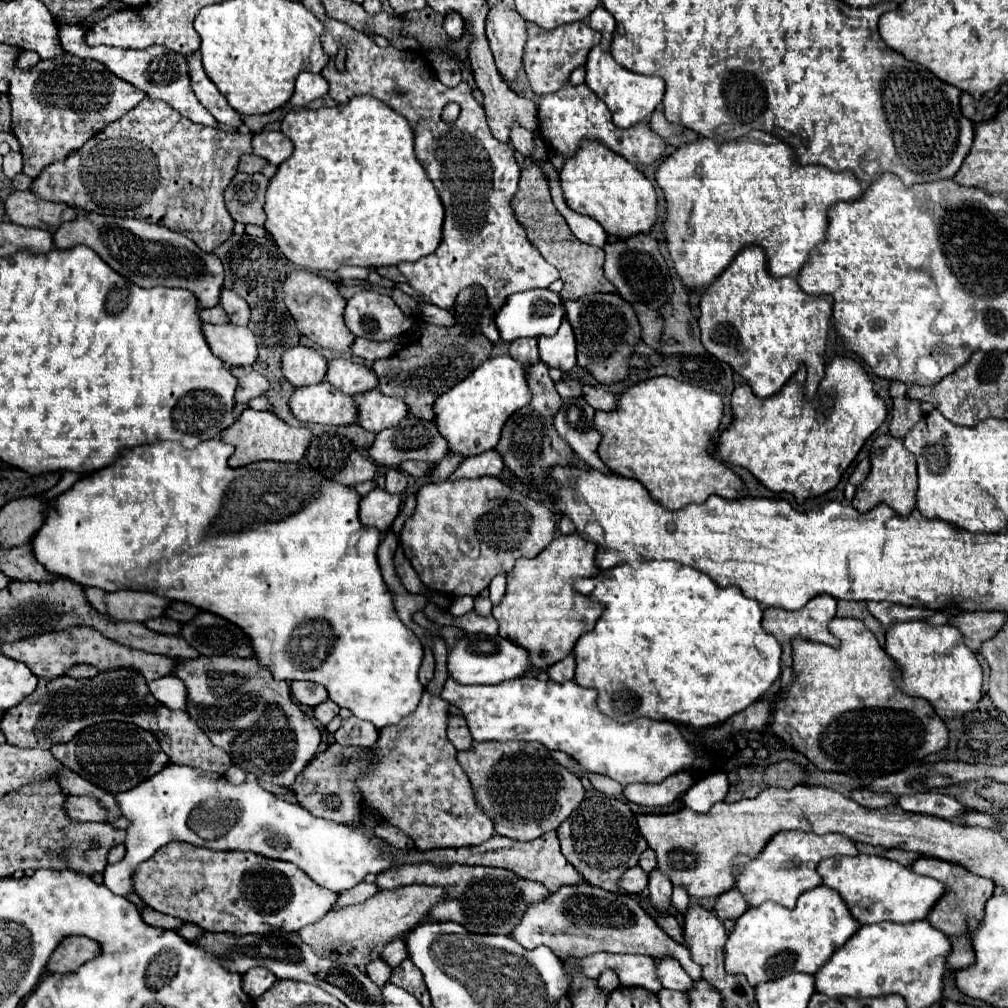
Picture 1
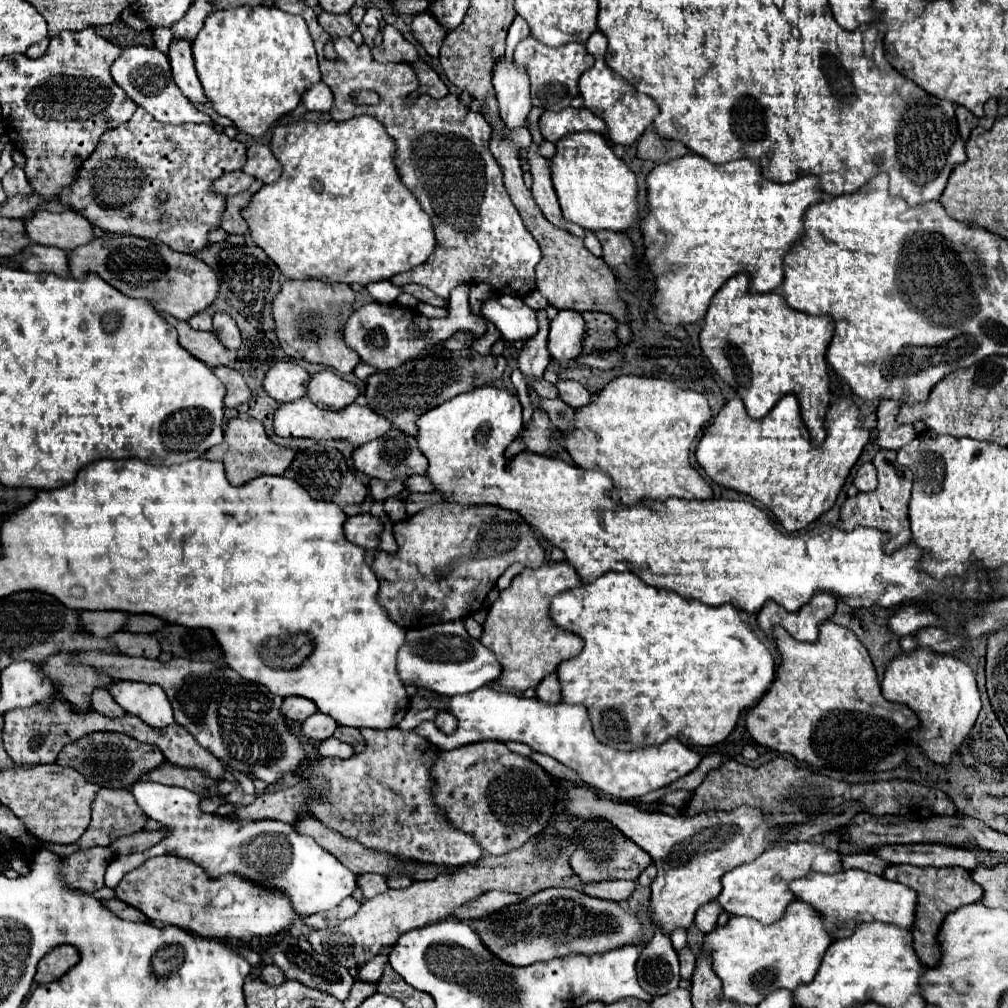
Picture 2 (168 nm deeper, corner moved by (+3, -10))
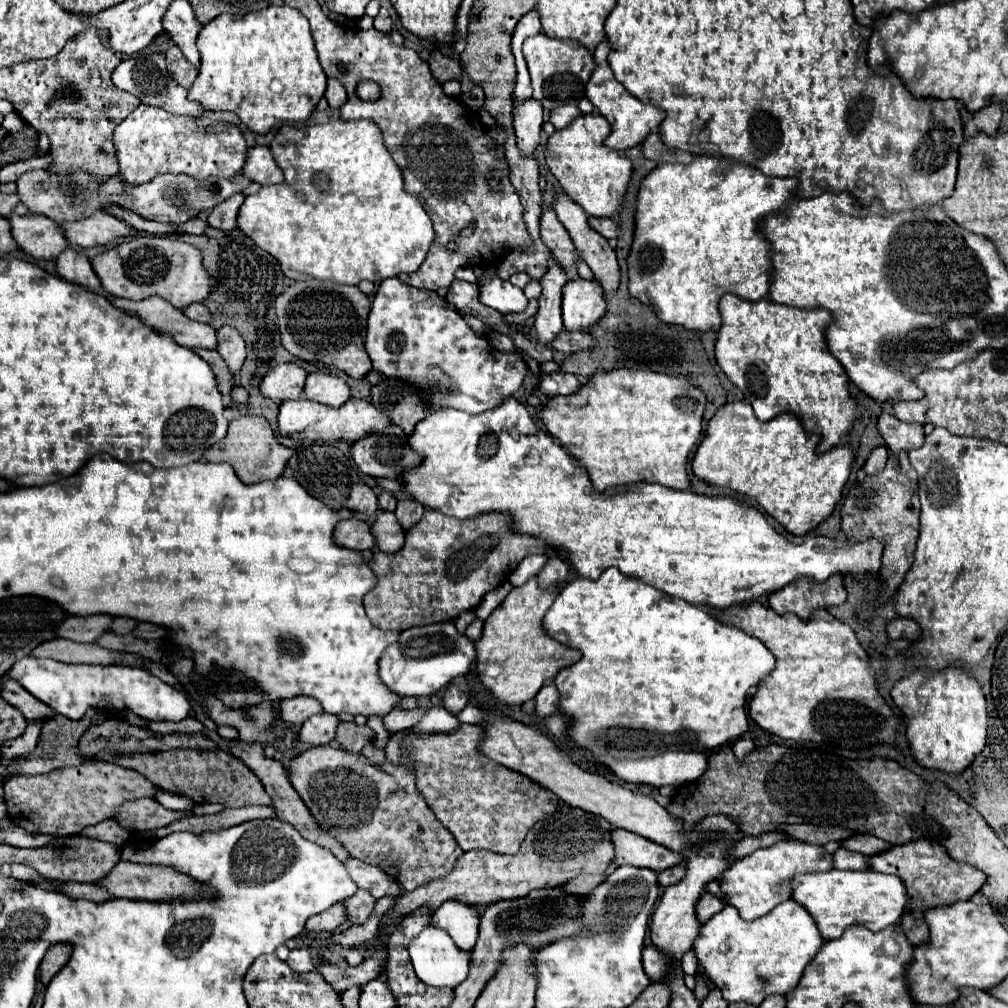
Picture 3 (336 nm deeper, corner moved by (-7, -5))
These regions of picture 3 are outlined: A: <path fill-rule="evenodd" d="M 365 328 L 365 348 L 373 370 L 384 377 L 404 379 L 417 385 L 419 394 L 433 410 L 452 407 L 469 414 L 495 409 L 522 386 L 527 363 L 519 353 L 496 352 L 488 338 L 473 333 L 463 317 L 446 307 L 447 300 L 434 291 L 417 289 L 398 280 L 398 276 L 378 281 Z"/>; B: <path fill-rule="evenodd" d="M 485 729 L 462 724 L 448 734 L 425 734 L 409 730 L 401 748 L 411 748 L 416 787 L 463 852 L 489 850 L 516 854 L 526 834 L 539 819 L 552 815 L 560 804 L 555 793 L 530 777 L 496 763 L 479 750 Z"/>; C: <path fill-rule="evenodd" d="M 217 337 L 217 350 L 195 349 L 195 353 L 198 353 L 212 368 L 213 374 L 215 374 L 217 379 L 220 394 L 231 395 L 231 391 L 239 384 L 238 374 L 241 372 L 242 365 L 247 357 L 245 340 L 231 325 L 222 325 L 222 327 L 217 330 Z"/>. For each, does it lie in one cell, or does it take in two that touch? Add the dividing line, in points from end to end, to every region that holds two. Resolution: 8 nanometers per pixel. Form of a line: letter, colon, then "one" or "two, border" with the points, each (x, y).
A: one
B: one
C: two, border (217, 350), (227, 367), (237, 376)

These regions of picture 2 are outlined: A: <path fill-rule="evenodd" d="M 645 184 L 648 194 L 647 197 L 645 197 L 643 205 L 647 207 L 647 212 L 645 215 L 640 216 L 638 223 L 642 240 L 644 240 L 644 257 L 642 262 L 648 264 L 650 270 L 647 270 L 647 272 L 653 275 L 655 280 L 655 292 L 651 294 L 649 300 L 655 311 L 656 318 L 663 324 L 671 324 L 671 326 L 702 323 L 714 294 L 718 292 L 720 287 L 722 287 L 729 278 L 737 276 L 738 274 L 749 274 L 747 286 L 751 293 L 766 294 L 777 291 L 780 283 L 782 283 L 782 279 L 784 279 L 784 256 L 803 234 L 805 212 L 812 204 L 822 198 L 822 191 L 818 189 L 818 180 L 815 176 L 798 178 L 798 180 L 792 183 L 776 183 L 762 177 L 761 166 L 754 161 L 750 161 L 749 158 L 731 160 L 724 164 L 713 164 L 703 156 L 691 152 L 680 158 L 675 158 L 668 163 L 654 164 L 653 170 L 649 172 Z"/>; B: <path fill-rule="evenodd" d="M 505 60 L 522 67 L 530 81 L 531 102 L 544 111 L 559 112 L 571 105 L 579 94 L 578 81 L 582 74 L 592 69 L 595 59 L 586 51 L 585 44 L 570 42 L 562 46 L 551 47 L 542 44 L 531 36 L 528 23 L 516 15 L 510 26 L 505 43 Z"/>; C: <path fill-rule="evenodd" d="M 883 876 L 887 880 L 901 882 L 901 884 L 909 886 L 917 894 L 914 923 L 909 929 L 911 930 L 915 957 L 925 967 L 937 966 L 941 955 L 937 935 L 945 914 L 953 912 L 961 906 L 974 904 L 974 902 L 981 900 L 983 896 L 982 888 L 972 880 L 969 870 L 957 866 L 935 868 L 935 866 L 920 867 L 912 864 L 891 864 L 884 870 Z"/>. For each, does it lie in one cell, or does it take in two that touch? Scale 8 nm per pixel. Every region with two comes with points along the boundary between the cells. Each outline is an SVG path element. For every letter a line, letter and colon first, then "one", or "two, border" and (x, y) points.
A: one
B: two, border (530, 36), (528, 35), (514, 48), (513, 62)
C: one

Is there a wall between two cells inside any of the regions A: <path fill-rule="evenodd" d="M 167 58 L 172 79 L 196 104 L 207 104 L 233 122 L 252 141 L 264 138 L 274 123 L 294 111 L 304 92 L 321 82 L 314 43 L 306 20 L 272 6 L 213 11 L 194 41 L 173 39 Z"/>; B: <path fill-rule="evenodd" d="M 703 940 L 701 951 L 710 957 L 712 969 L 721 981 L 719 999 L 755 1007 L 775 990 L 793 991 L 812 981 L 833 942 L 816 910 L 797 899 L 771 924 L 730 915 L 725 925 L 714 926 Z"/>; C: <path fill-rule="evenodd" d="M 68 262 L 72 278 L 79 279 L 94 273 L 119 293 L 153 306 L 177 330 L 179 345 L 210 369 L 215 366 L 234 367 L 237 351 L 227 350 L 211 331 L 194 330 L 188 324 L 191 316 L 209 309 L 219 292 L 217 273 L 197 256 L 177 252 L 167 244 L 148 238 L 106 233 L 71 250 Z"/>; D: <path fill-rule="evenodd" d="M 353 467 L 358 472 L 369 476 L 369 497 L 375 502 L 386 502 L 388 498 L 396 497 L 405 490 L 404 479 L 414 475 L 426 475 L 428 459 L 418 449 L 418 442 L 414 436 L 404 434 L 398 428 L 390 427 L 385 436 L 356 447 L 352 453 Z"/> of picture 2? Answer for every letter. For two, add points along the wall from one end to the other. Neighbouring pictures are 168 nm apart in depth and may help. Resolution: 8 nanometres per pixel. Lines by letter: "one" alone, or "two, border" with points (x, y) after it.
A: two, border (191, 41), (190, 47), (194, 67), (201, 84), (202, 93), (209, 104)
B: one
C: two, border (161, 313), (167, 312), (178, 319), (187, 321)
D: two, border (371, 478), (375, 477), (385, 481), (400, 477), (403, 479)

